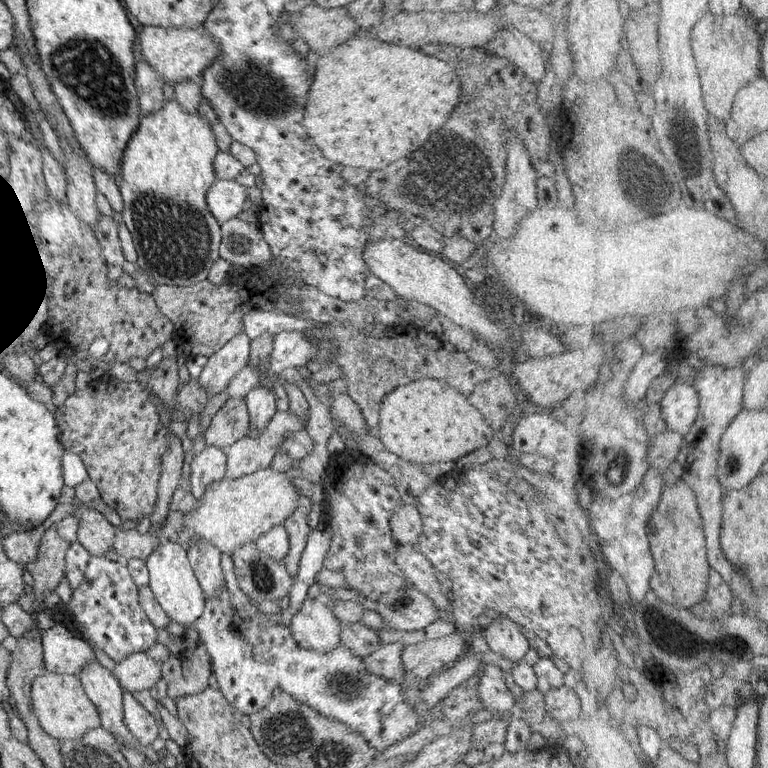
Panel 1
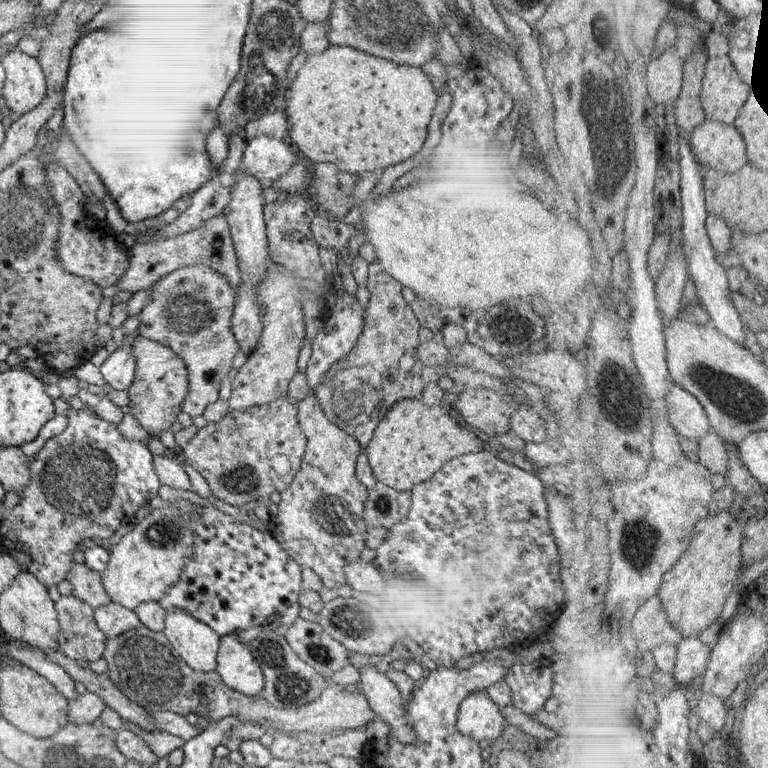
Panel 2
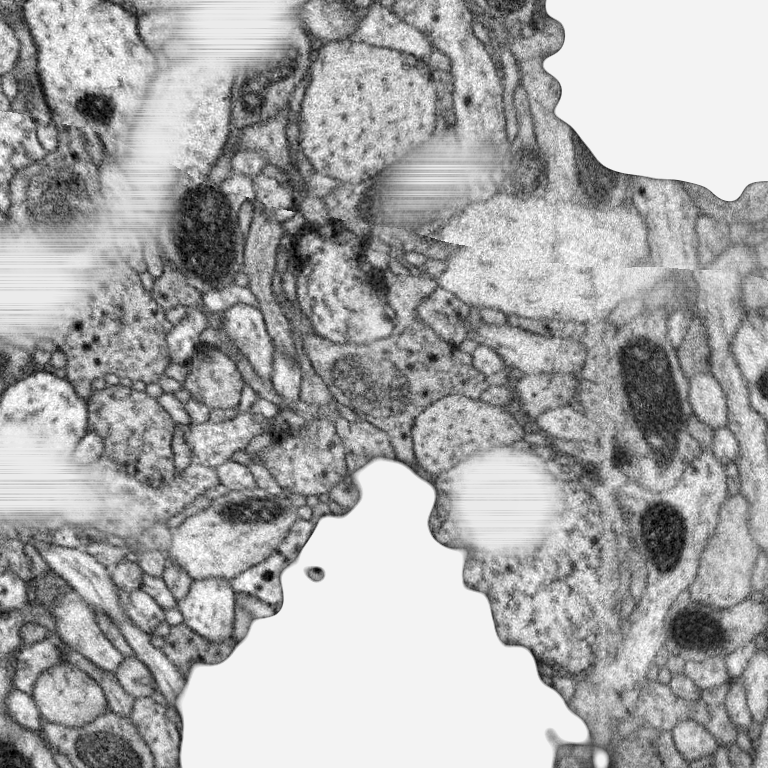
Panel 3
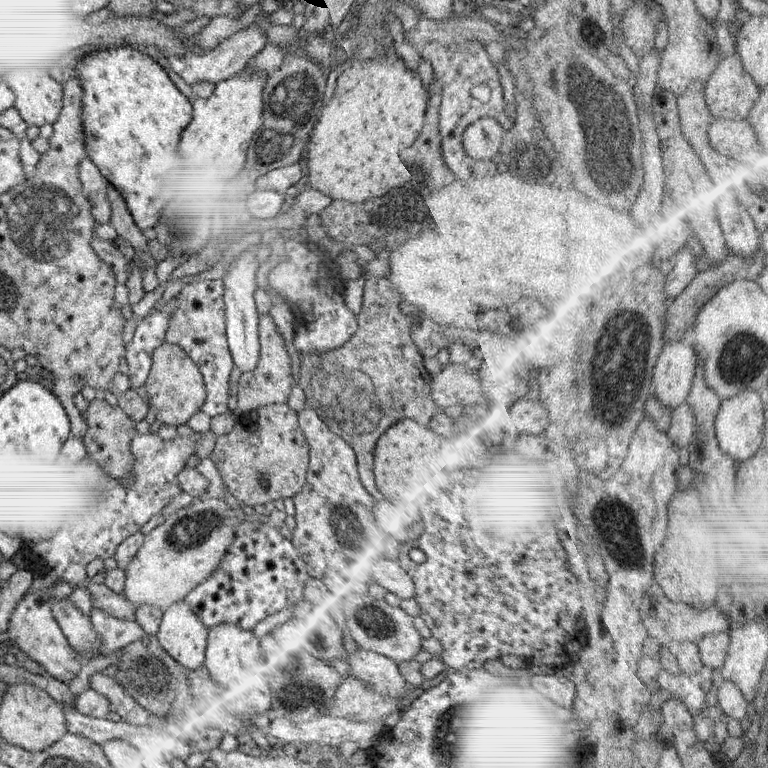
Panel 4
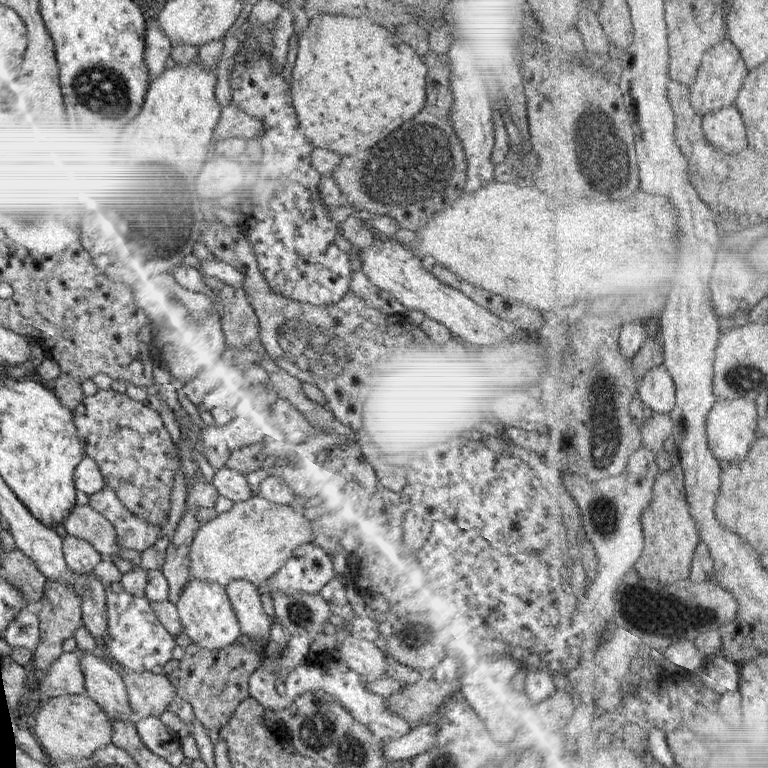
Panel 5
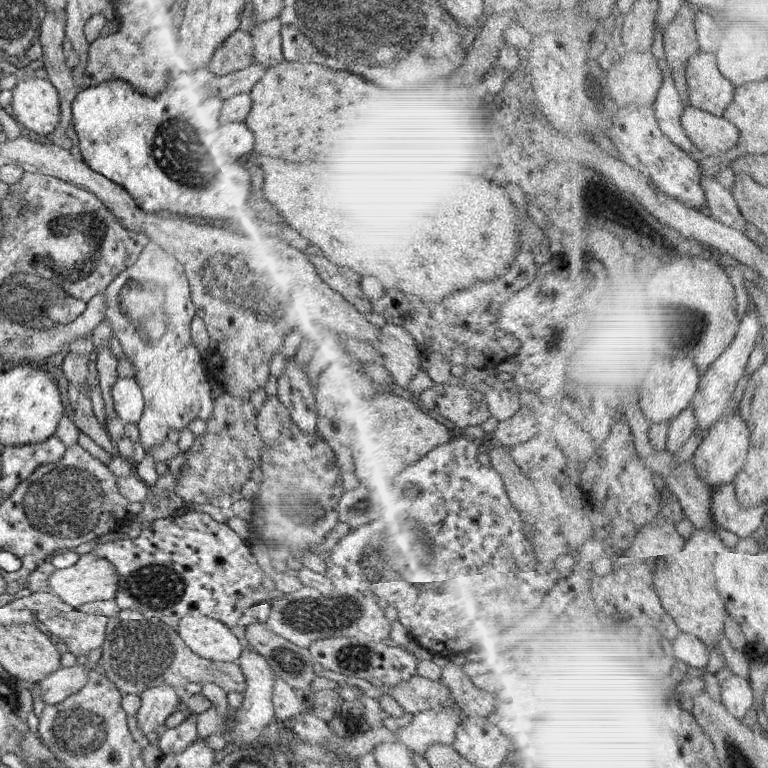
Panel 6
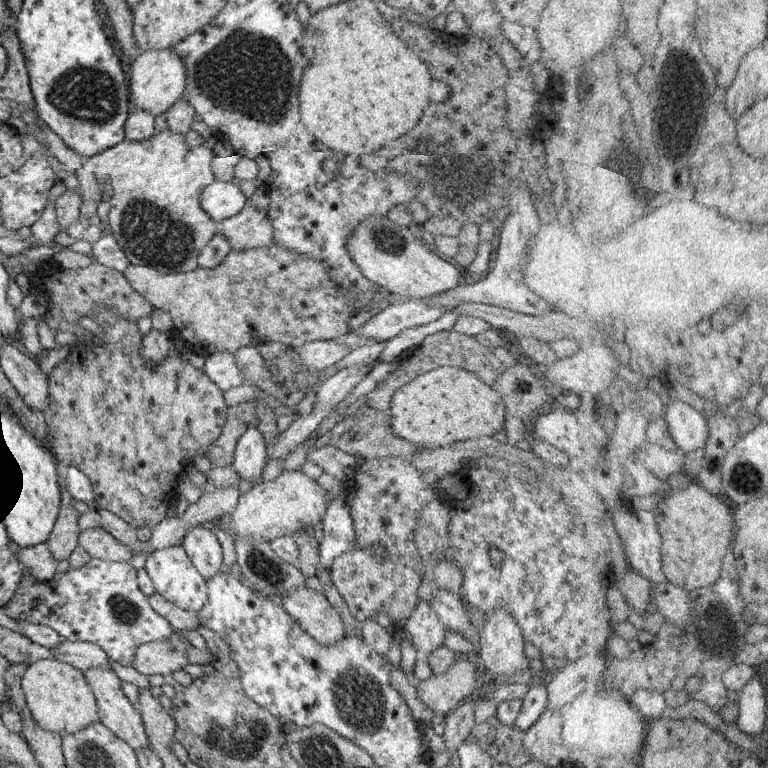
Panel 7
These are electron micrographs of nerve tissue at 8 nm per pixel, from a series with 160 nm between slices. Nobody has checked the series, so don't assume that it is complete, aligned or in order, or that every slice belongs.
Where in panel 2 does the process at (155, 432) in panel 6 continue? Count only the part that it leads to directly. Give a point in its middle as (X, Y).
(191, 310)

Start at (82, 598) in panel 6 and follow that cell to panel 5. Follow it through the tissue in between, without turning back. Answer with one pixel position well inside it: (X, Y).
(252, 542)

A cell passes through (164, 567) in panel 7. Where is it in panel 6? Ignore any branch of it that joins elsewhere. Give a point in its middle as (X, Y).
(210, 638)

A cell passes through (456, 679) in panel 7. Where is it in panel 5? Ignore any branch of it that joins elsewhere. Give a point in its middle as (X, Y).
(416, 702)

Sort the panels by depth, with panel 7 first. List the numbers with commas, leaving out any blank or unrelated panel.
7, 1, 5, 3, 4, 2, 6

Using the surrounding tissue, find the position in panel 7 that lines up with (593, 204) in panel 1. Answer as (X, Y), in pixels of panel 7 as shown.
(591, 197)

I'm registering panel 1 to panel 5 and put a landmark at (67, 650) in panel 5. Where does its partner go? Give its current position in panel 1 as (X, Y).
(49, 628)

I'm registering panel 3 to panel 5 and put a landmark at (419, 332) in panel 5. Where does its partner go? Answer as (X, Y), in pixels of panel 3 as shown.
(466, 360)

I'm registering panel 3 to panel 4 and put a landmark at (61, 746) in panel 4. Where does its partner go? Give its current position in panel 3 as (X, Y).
(90, 718)

